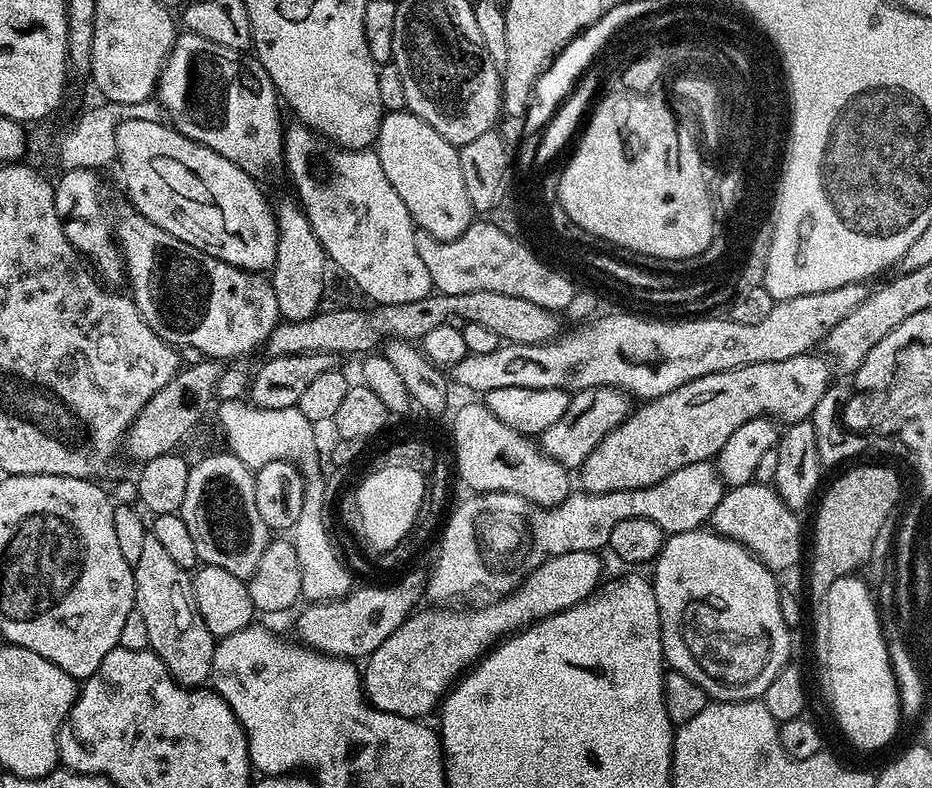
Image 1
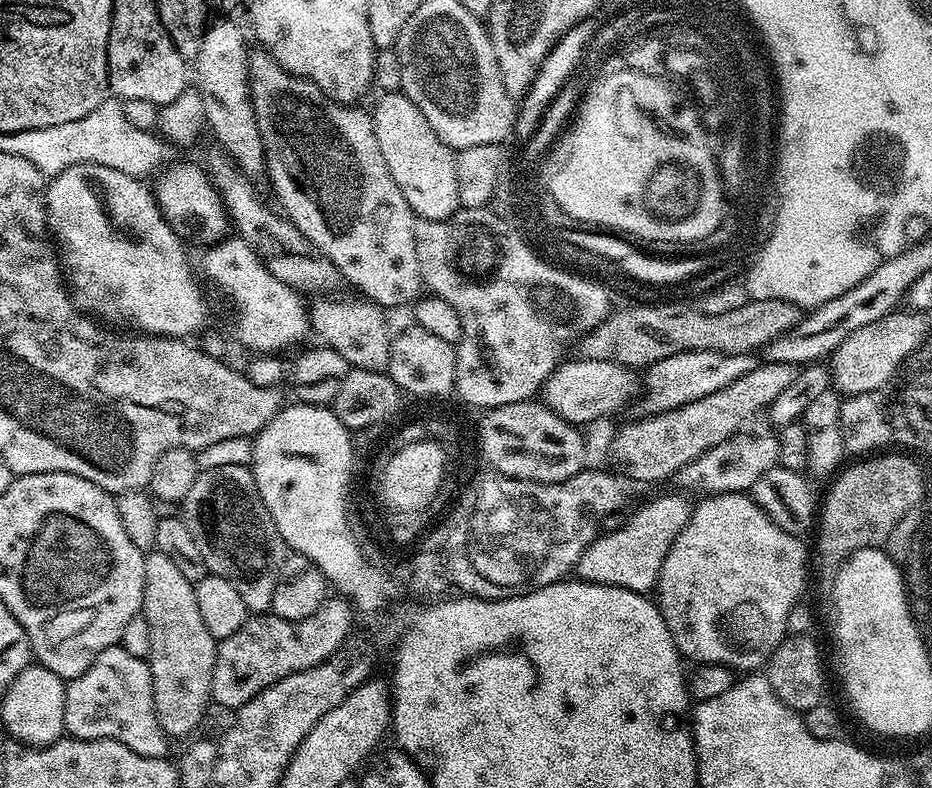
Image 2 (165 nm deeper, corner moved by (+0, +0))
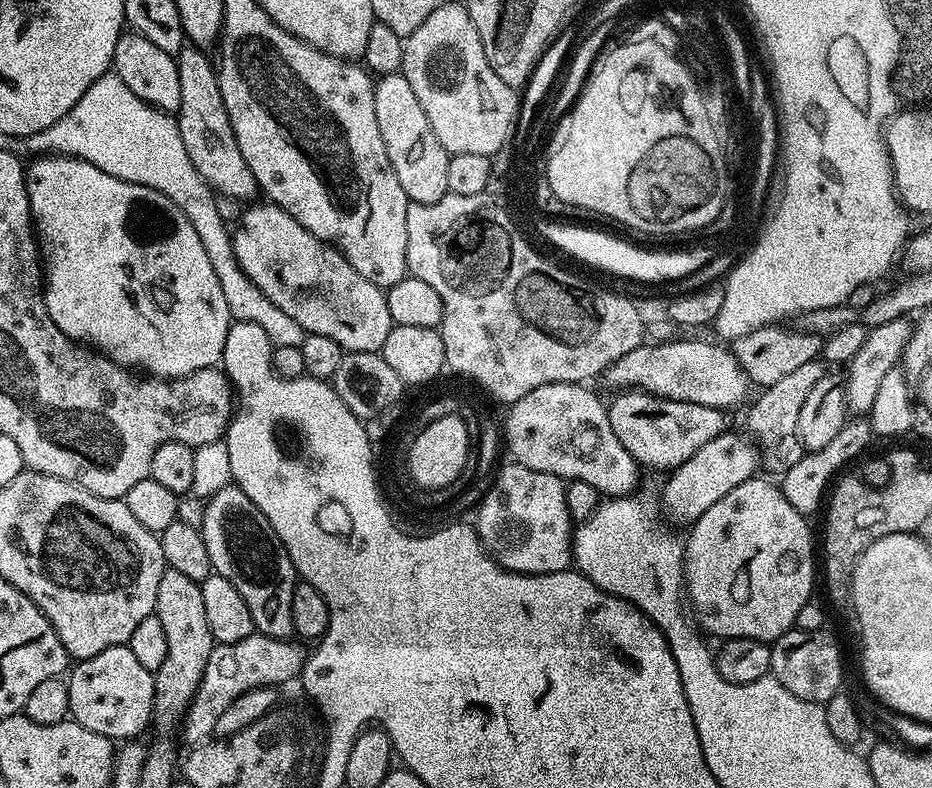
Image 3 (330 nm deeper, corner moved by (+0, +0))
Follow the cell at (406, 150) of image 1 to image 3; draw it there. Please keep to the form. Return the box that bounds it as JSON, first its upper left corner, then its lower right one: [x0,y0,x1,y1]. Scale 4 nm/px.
[374,72,450,204]

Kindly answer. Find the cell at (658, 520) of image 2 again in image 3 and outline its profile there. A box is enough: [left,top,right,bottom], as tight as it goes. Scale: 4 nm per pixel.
[663,430,761,526]

